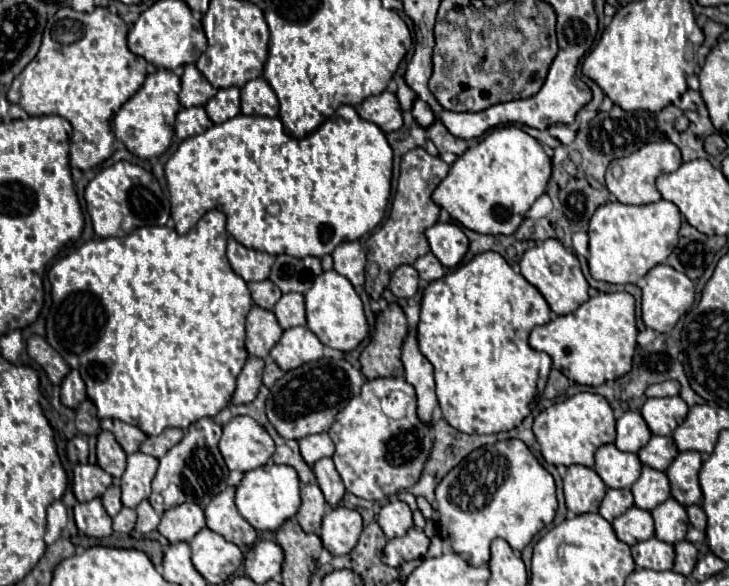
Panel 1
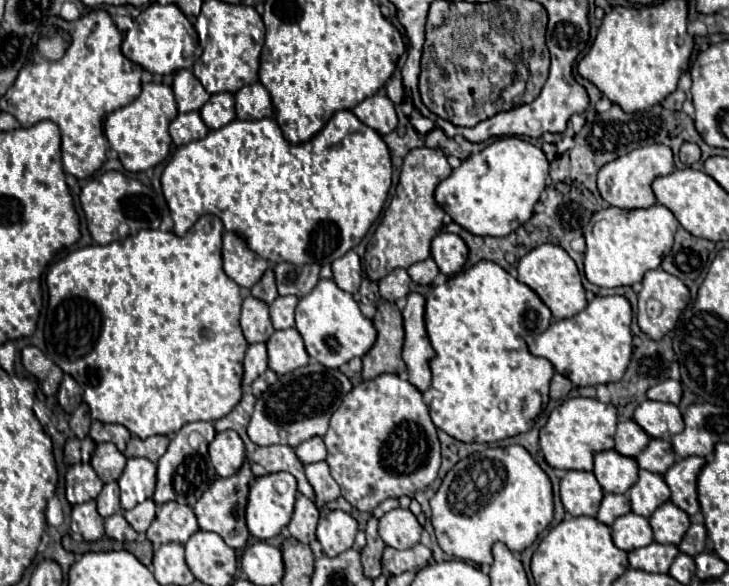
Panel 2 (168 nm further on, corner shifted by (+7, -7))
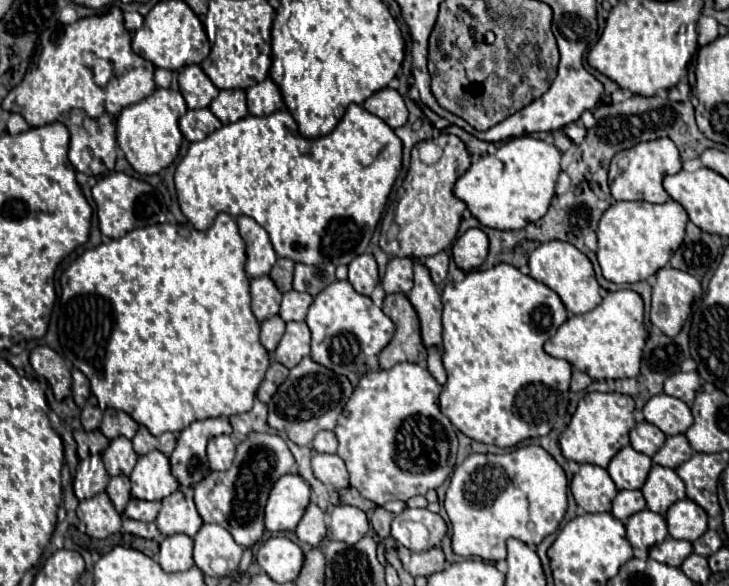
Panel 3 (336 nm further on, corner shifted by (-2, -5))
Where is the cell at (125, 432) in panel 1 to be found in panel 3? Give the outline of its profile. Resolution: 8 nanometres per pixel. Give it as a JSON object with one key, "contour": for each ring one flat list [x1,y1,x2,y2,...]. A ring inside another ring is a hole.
{"contour":[[106,409,100,431,108,439,116,439,120,435,126,437,126,439,132,439,138,431,138,423,128,413,122,413,122,411,116,411,116,409]]}

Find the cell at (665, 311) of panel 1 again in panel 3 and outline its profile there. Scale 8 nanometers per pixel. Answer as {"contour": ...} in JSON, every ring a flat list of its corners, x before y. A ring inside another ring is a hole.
{"contour":[[672,267,658,269,652,287,652,325,668,337,678,335,690,315,694,295,702,295,702,287,690,273],[660,305,666,305,666,311,660,311]]}

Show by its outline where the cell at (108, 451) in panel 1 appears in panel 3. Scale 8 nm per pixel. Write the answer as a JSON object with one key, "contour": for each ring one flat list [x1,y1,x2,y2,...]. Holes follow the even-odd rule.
{"contour":[[116,437,110,441,108,449,102,453,102,461,106,465,106,471,116,475,130,475,136,465,138,455,132,449,132,443,126,437]]}

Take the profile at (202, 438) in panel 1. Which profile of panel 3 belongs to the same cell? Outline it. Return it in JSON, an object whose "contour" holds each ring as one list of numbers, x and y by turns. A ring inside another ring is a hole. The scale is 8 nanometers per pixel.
{"contour":[[222,417,194,421,180,433,176,449,170,455,172,475,176,477,180,487,194,487,204,477,208,477,210,467,208,455,204,455,206,445,212,437,222,433,232,433,228,419]]}

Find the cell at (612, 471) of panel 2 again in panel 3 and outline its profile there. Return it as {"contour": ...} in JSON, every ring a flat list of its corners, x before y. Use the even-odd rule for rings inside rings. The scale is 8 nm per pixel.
{"contour":[[628,445,612,457,608,465,608,473,618,489,640,489,648,477,650,467,652,467,652,459,644,453,634,451]]}

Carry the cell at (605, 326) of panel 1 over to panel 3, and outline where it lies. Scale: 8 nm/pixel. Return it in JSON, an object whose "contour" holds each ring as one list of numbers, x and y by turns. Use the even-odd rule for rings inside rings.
{"contour":[[622,289,608,293,596,309,584,315,572,315,564,325,560,325,556,335,544,343,544,351,552,357,568,361,594,381,626,379,638,375,644,343,646,329,642,297,632,289]]}

